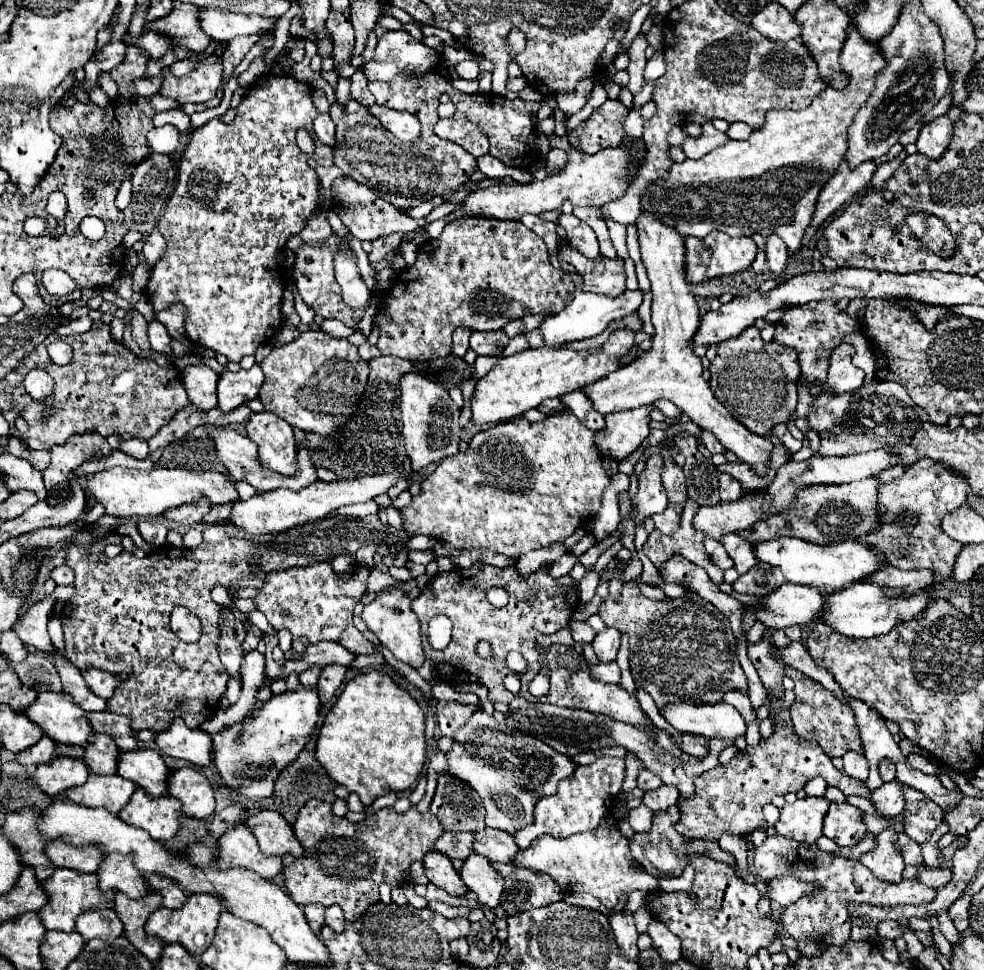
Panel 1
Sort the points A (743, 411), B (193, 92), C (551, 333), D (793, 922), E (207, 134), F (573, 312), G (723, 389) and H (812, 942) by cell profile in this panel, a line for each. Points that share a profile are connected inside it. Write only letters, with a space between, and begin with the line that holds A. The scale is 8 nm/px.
A G
B
C F
D H
E

